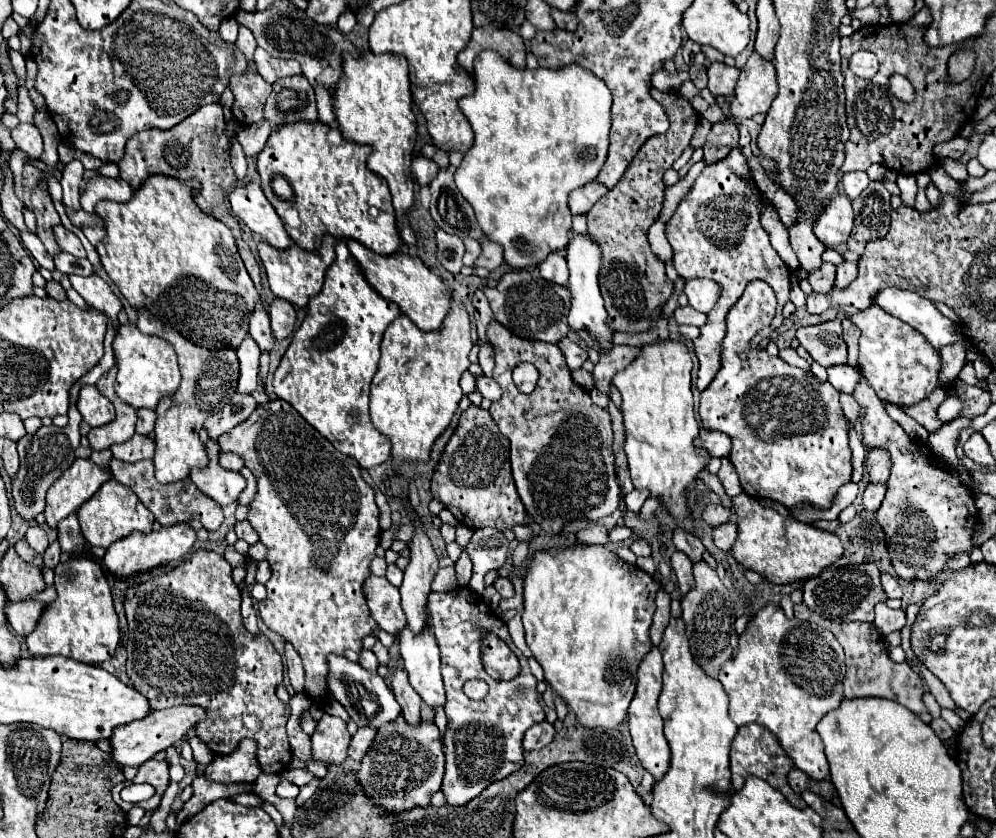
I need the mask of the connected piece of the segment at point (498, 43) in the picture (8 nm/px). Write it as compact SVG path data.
M473 29L469 45L457 55L459 65L469 73L473 73L473 61L485 49L499 53L515 69L525 69L527 51L525 51L523 37L509 29Z

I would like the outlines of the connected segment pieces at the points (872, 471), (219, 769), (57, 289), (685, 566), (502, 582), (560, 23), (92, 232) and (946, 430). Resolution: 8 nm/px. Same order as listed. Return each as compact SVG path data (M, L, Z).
M877 449L869 451L869 455L865 459L865 469L867 469L871 483L887 483L887 479L889 479L889 457L885 457L885 453L881 453Z
M243 739L227 755L215 755L203 773L207 781L217 781L217 783L255 781L259 775L261 775L261 765L257 763L257 741L253 739Z
M49 279L49 281L47 281L45 291L49 293L49 297L53 297L53 299L57 299L57 301L69 301L69 297L67 297L67 293L65 293L65 289L61 287L61 283L59 283L59 281Z
M675 551L673 557L671 557L671 567L677 575L677 583L679 583L679 589L683 595L687 595L693 585L695 585L695 579L693 579L693 563L689 561L689 557L685 557L685 553L681 551Z
M497 577L495 583L493 583L493 587L499 591L501 597L505 597L505 599L513 597L513 585L511 585L509 579L505 579L505 577Z
M551 9L551 17L555 19L557 27L559 29L565 29L565 31L575 31L579 27L579 21L577 21L577 15L571 13L571 11L557 11L557 9Z
M95 225L95 227L81 227L81 229L94 247L105 237L105 230L101 225Z
M957 417L951 423L945 423L937 431L929 433L929 449L933 449L933 453L937 455L939 461L943 461L941 467L954 469L958 465L959 459L956 455L955 445L957 445L959 433L967 427L971 427L971 419Z

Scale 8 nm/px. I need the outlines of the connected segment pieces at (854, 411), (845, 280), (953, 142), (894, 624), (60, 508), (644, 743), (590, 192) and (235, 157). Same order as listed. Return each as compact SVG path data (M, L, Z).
M841 395L841 407L843 407L843 411L845 411L845 417L847 417L851 423L855 423L855 419L857 419L857 415L859 415L859 405L857 405L857 401L855 401L851 395Z
M845 261L841 265L837 265L837 279L835 279L835 287L845 289L853 279L857 277L857 263L855 261Z
M953 137L953 139L945 141L945 143L937 143L937 145L933 147L933 153L935 153L939 159L943 159L943 157L959 159L959 157L963 155L965 147L967 147L965 139L961 139L961 137Z
M885 603L875 605L875 621L873 625L881 635L889 635L899 631L905 625L905 611L903 609L889 609Z
M75 459L69 473L59 477L53 489L49 489L47 507L43 511L45 523L55 529L59 521L77 513L105 481L109 481L109 473L99 469L91 459Z
M653 647L637 669L637 691L629 705L629 733L633 737L633 747L637 751L639 761L647 771L653 773L653 777L663 777L665 769L669 767L669 745L663 735L663 719L657 711L657 699L661 693L661 675L663 675L663 659L659 647Z
M597 181L595 183L587 183L587 185L579 187L579 189L575 189L571 193L571 197L569 197L569 209L571 209L571 213L573 215L575 213L587 213L595 205L595 201L599 197L603 197L607 191L609 189L603 183L597 183Z
M235 137L231 139L231 167L235 171L237 181L241 181L247 173L247 159L245 159L245 153L243 153L241 145L235 141Z

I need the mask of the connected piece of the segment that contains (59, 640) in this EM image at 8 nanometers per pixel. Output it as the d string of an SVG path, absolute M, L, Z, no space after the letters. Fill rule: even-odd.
M89 557L67 559L55 567L55 587L59 593L57 601L47 605L35 631L25 639L29 653L33 657L61 655L93 665L101 665L111 659L121 635L113 595L101 565Z

